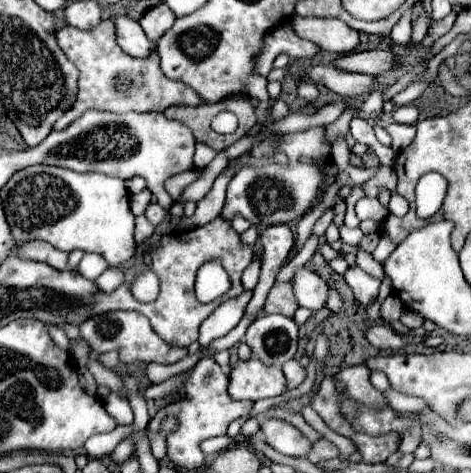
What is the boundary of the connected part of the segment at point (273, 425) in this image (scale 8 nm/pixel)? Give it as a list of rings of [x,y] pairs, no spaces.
[[[265,419],[261,423],[261,433],[265,441],[279,453],[289,457],[307,457],[313,449],[313,443],[291,423],[281,419]]]

